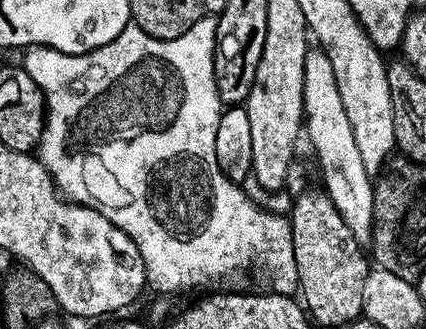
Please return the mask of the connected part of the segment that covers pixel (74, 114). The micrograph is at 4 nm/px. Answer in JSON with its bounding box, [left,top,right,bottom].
[24,16,298,295]

